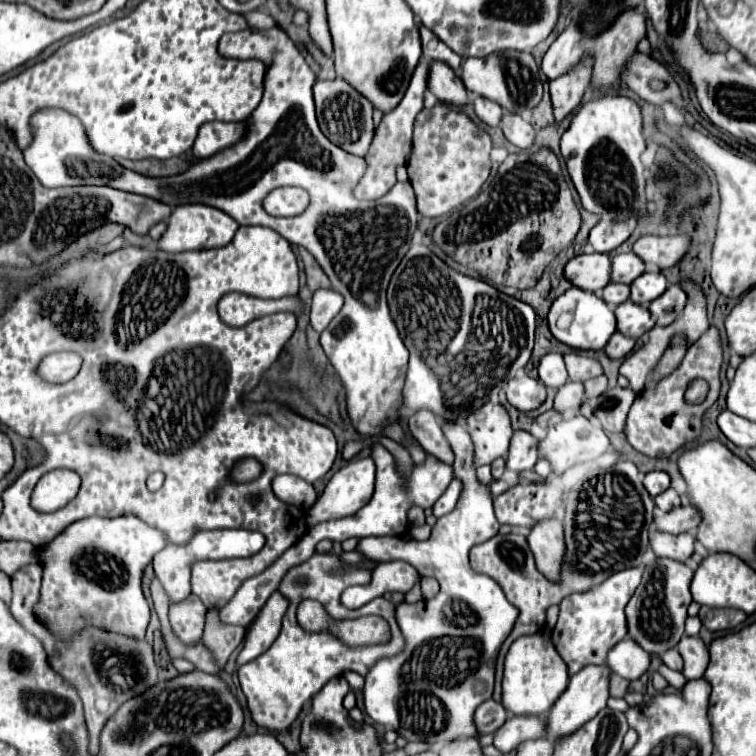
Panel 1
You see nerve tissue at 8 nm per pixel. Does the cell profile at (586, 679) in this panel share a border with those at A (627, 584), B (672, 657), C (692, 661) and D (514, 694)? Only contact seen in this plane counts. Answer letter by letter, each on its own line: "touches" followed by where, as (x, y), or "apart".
A: touches (586, 665)
B: apart
C: apart
D: touches (559, 696)

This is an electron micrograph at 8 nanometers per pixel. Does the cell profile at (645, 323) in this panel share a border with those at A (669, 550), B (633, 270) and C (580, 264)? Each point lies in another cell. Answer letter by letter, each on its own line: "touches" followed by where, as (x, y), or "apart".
A: apart
B: apart
C: apart

